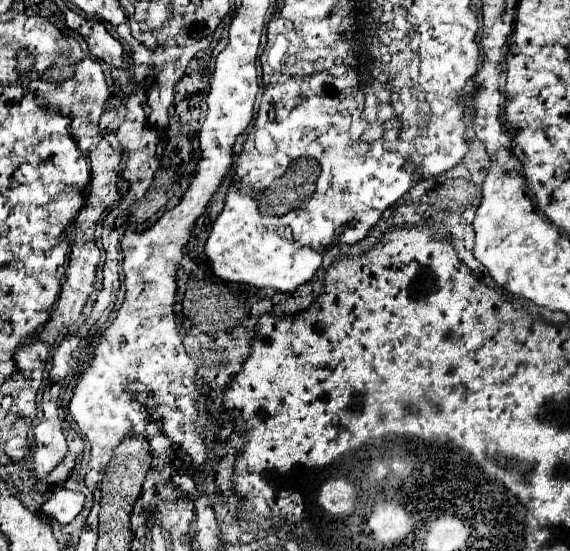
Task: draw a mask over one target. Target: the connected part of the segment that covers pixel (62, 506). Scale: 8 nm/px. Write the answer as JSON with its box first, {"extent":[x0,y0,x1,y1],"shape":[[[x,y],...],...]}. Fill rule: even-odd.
{"extent":[41,488,85,524],"shape":[[[55,488],[51,500],[47,500],[41,510],[55,518],[59,524],[69,524],[75,520],[75,516],[83,510],[85,506],[85,496],[81,492],[71,492],[65,488]]]}

